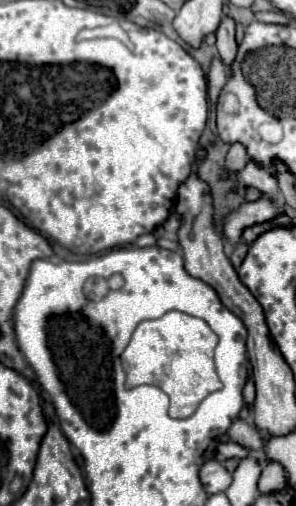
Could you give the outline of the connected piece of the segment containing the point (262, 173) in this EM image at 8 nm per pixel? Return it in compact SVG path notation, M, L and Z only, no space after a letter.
M248 159L246 167L242 171L236 173L236 181L238 185L244 187L254 187L258 191L262 191L268 197L276 197L276 181L274 181L274 173L270 173L268 167L264 167L262 163Z

